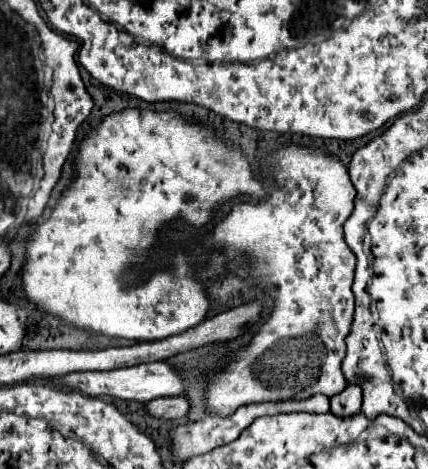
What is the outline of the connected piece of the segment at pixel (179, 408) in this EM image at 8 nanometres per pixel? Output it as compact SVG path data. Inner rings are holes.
M181 396L173 398L155 398L149 404L145 404L145 410L149 416L165 418L165 420L177 420L187 414L187 400Z

